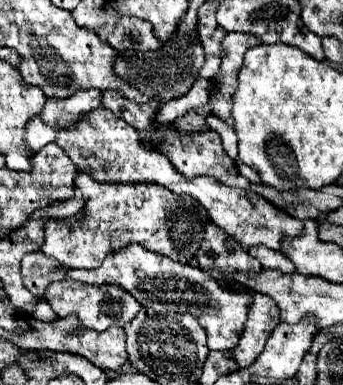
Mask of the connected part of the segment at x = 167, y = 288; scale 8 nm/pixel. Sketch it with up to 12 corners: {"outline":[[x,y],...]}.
{"outline":[[142,245],[68,277],[114,283],[154,311],[204,319],[234,349],[252,295]]}

